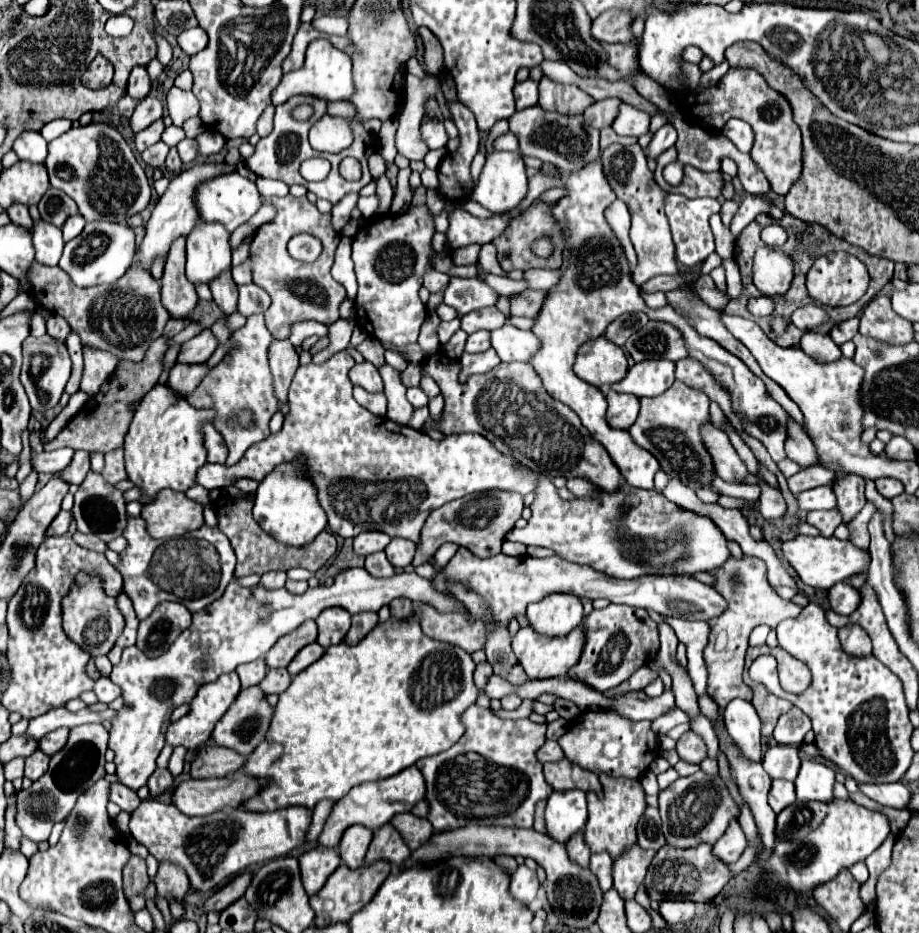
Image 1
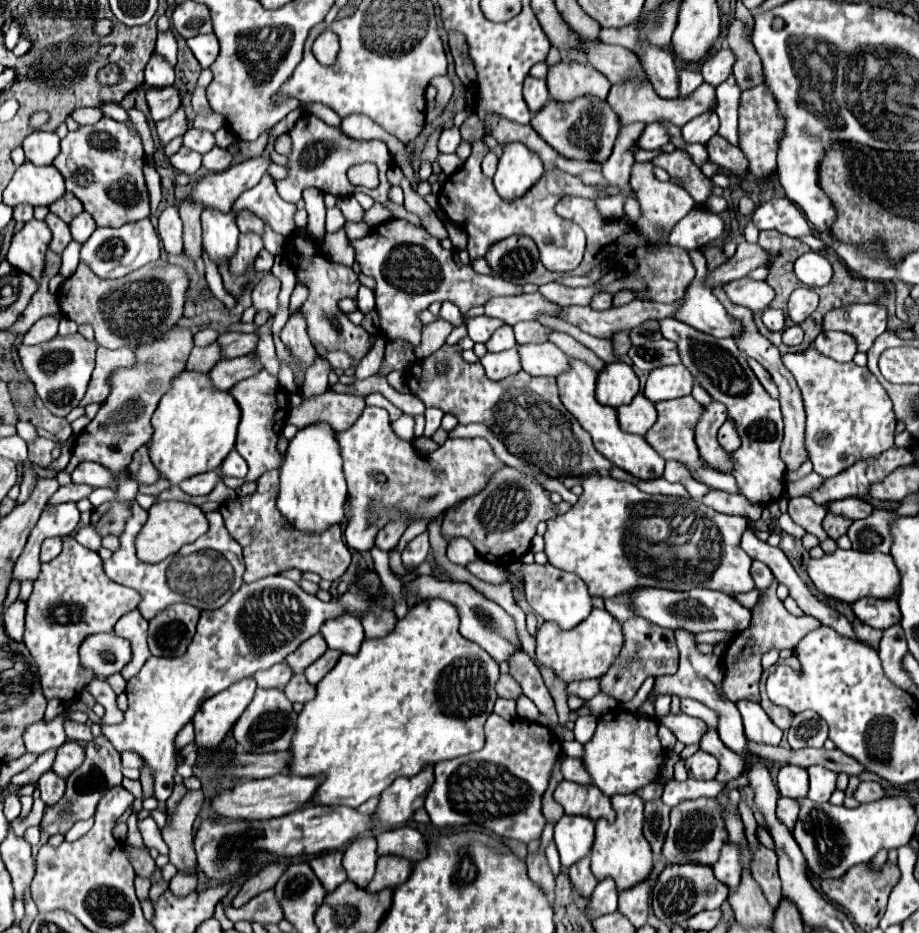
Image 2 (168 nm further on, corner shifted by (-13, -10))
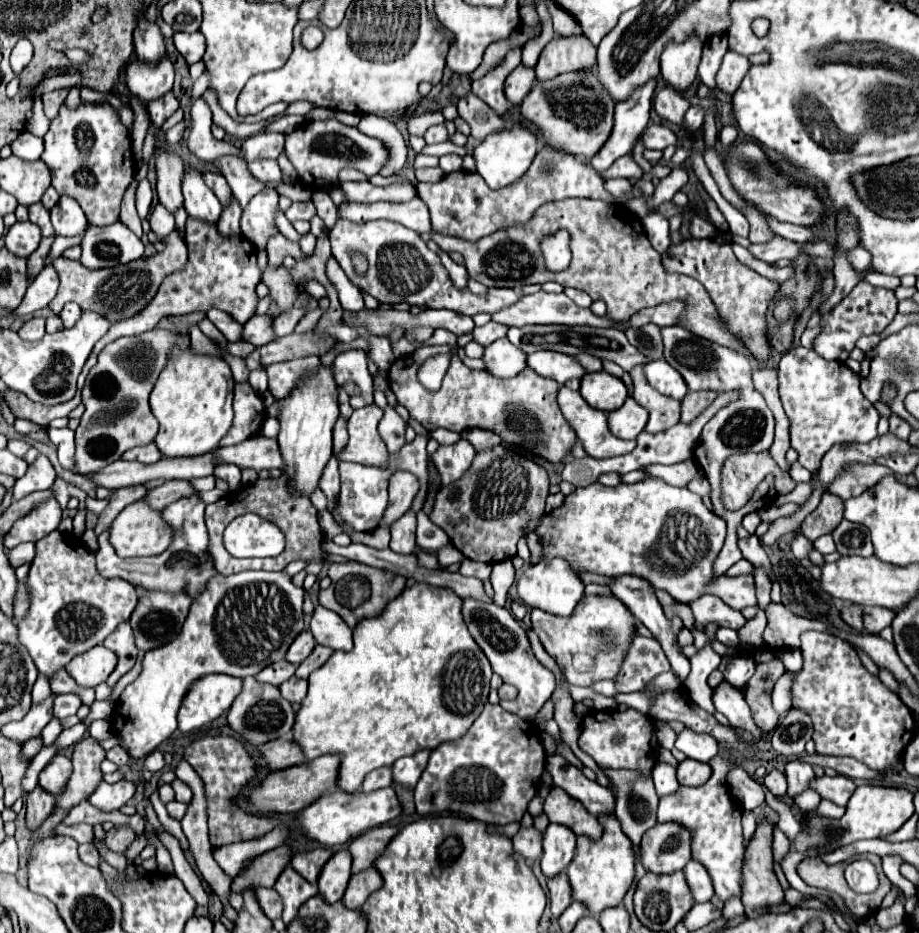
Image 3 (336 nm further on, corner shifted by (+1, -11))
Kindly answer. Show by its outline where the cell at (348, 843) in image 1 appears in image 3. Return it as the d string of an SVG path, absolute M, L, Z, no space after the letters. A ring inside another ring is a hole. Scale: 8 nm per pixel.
M338 851L330 857L330 861L322 867L318 877L318 891L326 903L336 903L342 899L348 879L350 879L352 859L348 851Z

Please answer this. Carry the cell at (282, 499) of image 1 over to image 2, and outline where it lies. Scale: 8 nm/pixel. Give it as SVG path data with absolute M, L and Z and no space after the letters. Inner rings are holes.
M318 422L298 430L290 440L280 468L280 492L276 506L288 524L304 534L322 534L334 524L344 520L346 502L346 480L342 474L342 456L334 430L326 422Z

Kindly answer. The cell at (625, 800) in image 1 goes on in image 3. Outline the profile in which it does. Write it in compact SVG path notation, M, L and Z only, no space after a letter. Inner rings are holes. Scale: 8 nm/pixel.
M602 815L598 819L604 827L602 839L590 841L588 837L578 837L576 857L566 871L572 887L572 899L584 903L588 915L594 917L598 917L602 909L620 905L634 879L634 849L630 839L622 833L618 819L614 815Z

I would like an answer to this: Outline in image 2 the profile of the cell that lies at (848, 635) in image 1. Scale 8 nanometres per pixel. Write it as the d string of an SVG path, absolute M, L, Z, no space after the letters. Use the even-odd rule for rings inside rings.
M854 620L854 622L852 622L852 626L854 626L856 640L860 640L860 642L864 642L864 644L868 644L870 648L874 648L874 650L876 650L876 646L880 644L882 632L880 632L880 630L876 630L876 628L870 628L868 624L864 624L864 622L860 622L860 620Z

